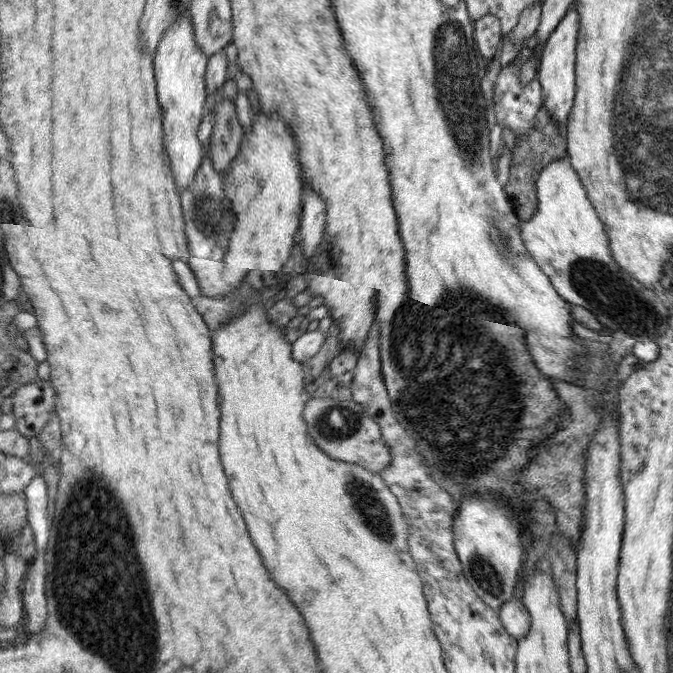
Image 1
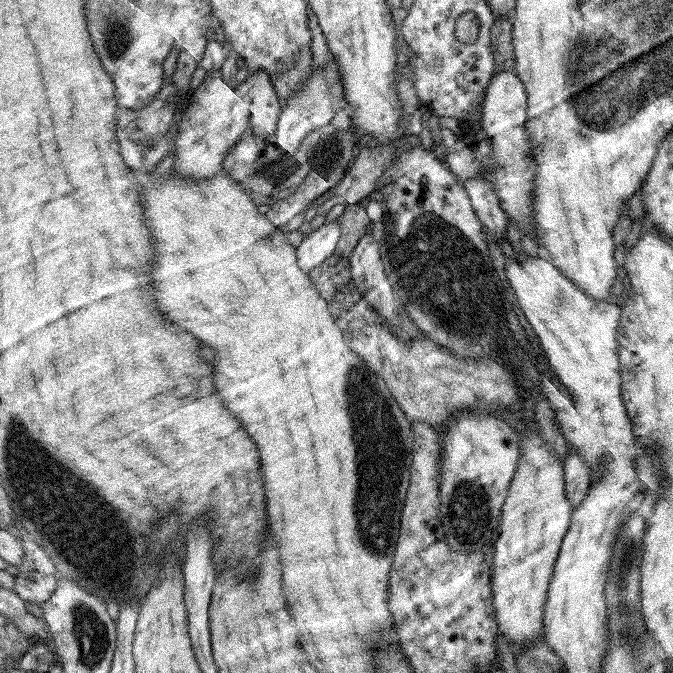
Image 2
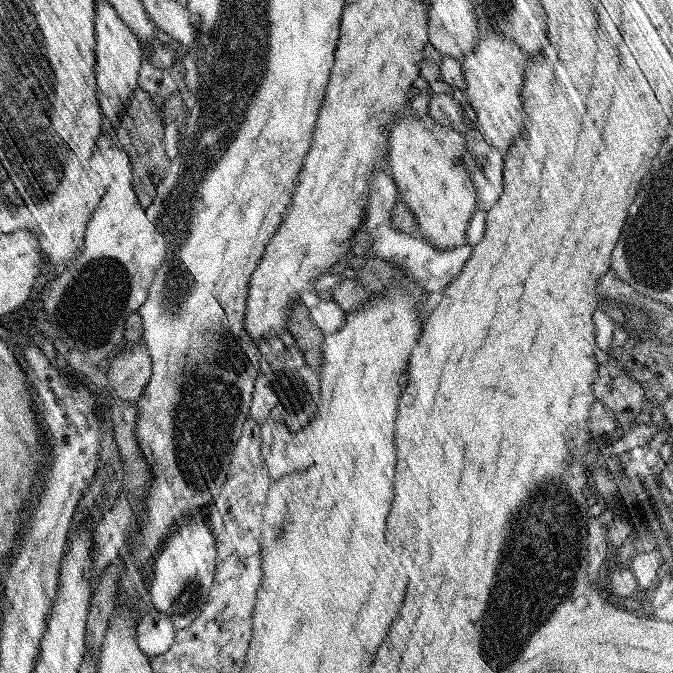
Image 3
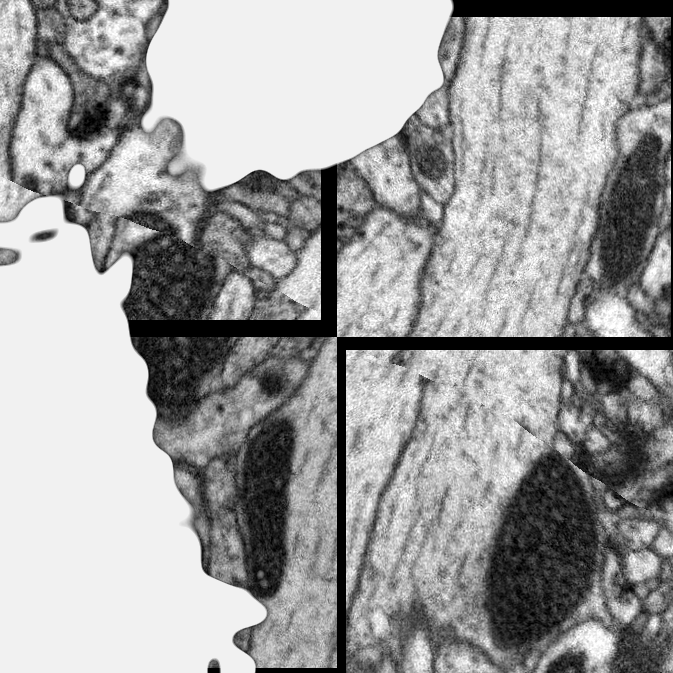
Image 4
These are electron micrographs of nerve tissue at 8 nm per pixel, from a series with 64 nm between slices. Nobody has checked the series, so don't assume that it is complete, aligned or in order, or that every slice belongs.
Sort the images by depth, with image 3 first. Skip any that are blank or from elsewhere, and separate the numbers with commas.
3, 1, 4, 2

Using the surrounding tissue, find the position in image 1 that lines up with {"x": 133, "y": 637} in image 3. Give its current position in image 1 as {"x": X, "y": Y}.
{"x": 536, "y": 627}

